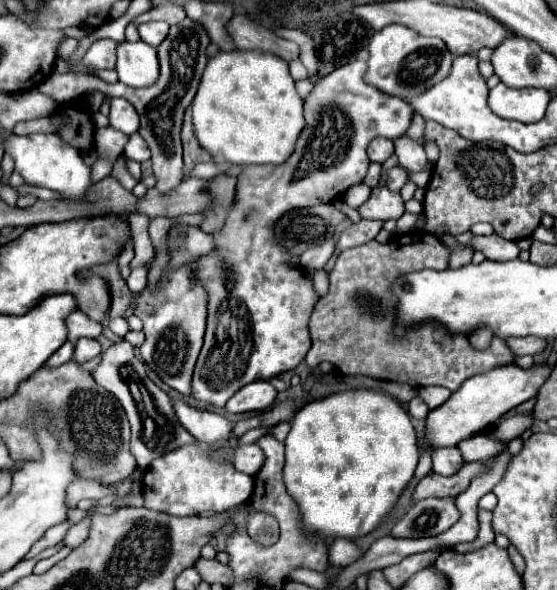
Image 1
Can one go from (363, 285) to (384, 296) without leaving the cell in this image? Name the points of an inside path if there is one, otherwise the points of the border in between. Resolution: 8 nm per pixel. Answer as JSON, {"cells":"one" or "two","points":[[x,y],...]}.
{"cells":"one","points":[[373,291]]}

